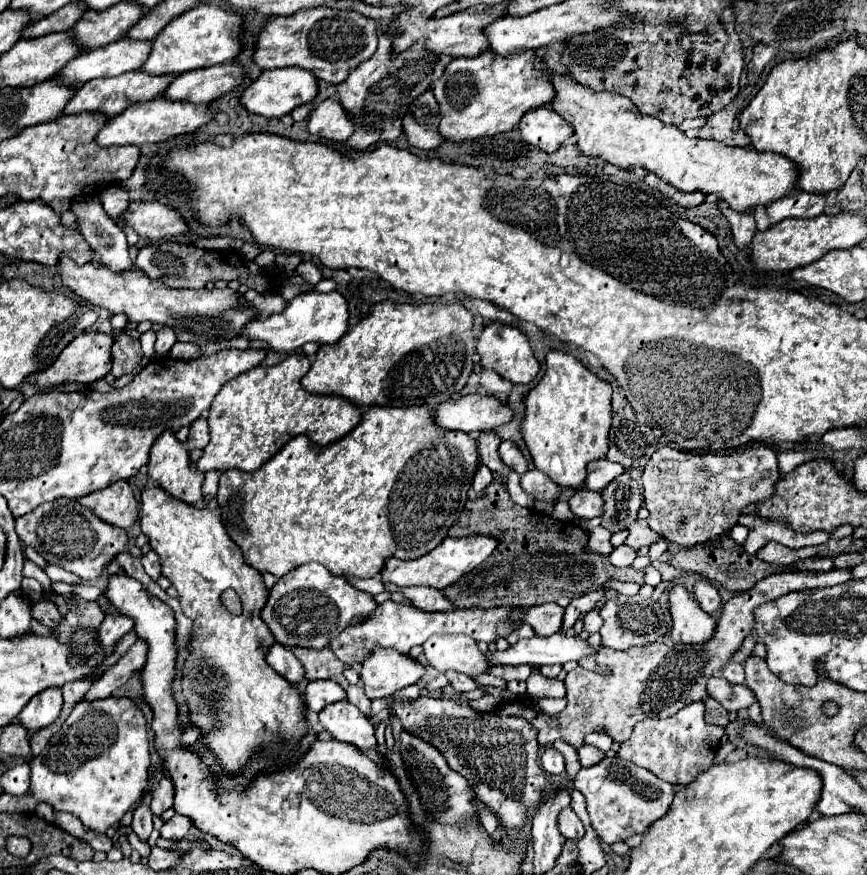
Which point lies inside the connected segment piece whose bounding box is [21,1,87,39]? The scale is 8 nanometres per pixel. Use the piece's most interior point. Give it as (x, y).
(63, 20)

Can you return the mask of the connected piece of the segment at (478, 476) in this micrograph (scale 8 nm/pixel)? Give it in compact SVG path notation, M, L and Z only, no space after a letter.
M478 463L477 468L472 487L476 497L482 497L484 495L485 487L493 481L493 472L482 463Z

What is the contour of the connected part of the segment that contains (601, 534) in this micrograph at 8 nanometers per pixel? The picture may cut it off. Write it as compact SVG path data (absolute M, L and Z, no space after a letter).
M595 527L589 535L589 545L585 549L589 549L589 553L601 553L603 557L611 555L613 547L609 543L609 537L611 537L611 533L605 527Z

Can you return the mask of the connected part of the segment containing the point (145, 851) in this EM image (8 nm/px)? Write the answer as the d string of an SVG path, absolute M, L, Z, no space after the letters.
M133 831L127 835L129 837L129 843L131 843L131 847L135 849L135 851L139 851L141 853L141 857L149 857L149 851L151 851L151 847L145 843L145 841L141 841Z

